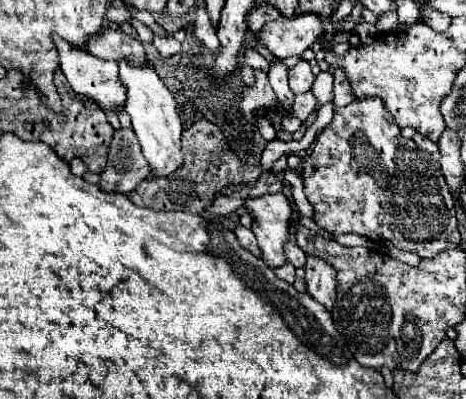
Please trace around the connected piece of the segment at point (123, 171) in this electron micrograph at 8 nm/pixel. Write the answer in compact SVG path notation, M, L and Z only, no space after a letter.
M120 129L114 133L108 167L100 175L98 187L104 193L130 193L140 181L148 179L148 163L144 163L144 155L140 145L136 143L136 135L132 129Z

